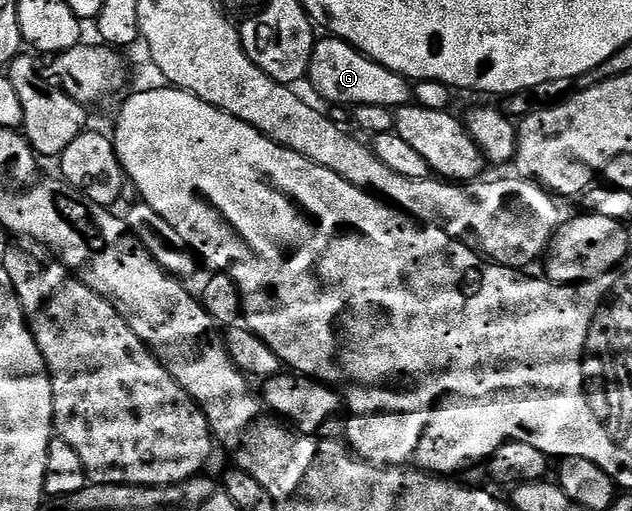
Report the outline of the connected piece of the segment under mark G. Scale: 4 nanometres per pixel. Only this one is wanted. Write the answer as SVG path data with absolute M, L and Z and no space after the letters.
M317 39L312 48L307 80L316 87L318 94L323 96L329 105L369 104L395 110L404 107L413 99L413 85L405 77L382 67L368 56L363 56L345 40L327 39Z

